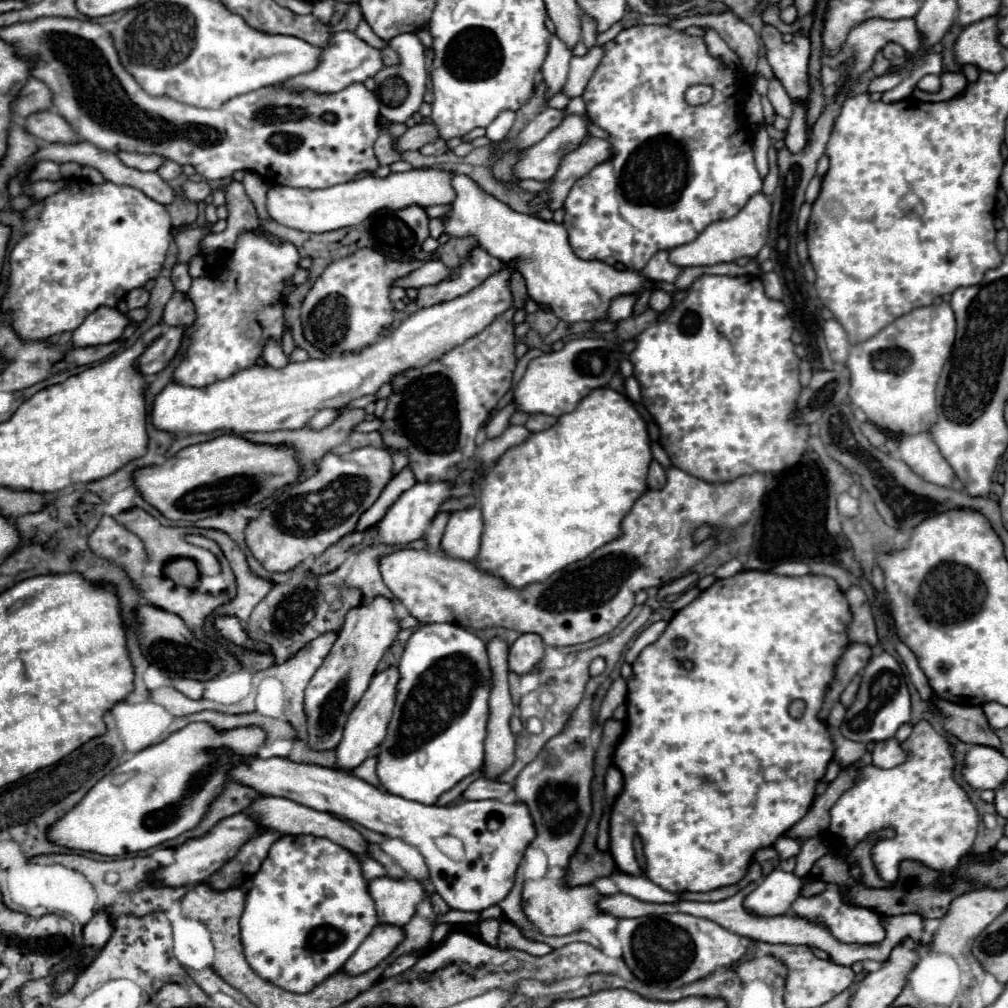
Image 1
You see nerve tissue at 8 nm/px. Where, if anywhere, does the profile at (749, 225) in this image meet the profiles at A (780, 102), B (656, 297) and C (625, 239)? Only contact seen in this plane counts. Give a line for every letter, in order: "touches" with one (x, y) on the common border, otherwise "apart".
A: apart
B: apart
C: touches (717, 220)

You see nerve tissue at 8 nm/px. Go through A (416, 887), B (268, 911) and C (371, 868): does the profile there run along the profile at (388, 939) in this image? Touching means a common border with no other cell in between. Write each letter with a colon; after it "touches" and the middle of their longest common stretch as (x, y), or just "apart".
A: touches (391, 923)
B: touches (359, 946)
C: apart

